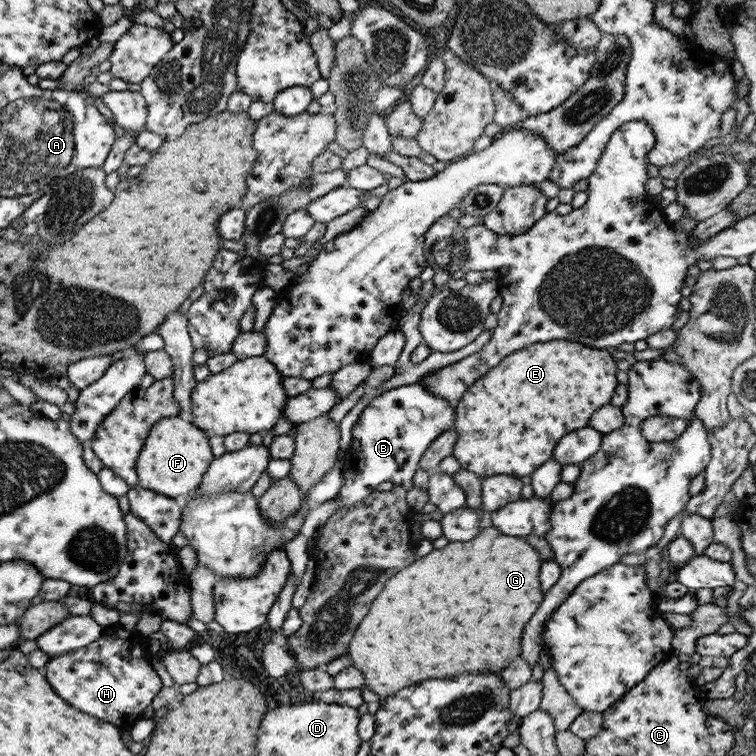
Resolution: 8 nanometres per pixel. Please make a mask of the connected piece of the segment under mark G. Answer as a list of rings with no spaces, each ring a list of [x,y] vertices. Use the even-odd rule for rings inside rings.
[[[486,525],[478,531],[478,535],[472,538],[470,542],[450,542],[448,546],[444,546],[442,550],[434,550],[430,552],[428,556],[412,562],[410,566],[406,566],[394,574],[384,590],[378,594],[378,598],[372,602],[372,608],[370,612],[366,614],[366,618],[360,622],[360,626],[356,628],[358,632],[353,635],[352,641],[349,645],[348,654],[352,657],[353,666],[362,672],[366,676],[368,682],[364,682],[364,687],[368,690],[372,690],[380,696],[383,700],[388,698],[399,690],[402,690],[404,686],[410,686],[410,684],[416,684],[424,678],[448,678],[448,676],[454,676],[454,674],[460,674],[460,672],[466,672],[466,674],[485,674],[491,672],[492,674],[501,673],[501,671],[510,664],[512,659],[518,657],[522,651],[522,638],[525,632],[528,620],[534,617],[534,614],[538,611],[542,600],[544,600],[545,592],[541,590],[541,582],[539,581],[539,572],[542,566],[542,559],[540,559],[540,553],[534,549],[528,541],[523,537],[511,537],[506,534],[502,534],[494,525]]]

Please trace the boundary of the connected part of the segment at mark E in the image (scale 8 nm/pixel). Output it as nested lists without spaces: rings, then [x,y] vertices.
[[[553,340],[546,342],[536,342],[528,345],[522,350],[514,351],[512,354],[505,356],[494,368],[487,370],[486,374],[472,383],[470,387],[466,389],[462,398],[458,402],[456,409],[456,420],[454,420],[454,426],[458,433],[458,440],[454,445],[452,455],[460,461],[463,470],[469,471],[473,477],[489,477],[492,475],[512,475],[515,477],[522,477],[531,475],[540,465],[552,459],[552,454],[556,444],[560,438],[566,436],[569,432],[588,427],[590,418],[594,415],[596,410],[599,410],[602,406],[607,406],[618,386],[618,380],[616,379],[616,372],[618,367],[616,361],[612,357],[613,349],[598,349],[596,347],[588,347],[580,342],[572,342],[570,340]]]

